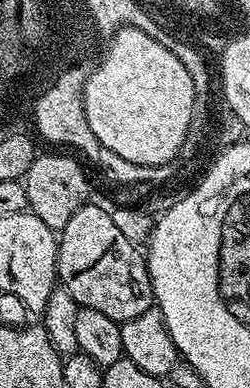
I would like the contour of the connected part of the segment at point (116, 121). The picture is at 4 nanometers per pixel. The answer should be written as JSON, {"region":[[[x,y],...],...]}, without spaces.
{"region":[[[120,27],[108,41],[105,57],[101,60],[101,65],[94,67],[89,73],[89,77],[85,81],[85,110],[87,123],[91,126],[91,131],[95,134],[95,138],[101,143],[102,147],[115,151],[122,158],[127,158],[127,161],[146,164],[147,166],[165,166],[168,160],[176,161],[180,147],[184,144],[184,135],[187,134],[187,128],[192,120],[192,114],[195,111],[195,91],[192,84],[192,78],[187,74],[187,70],[183,68],[183,62],[179,62],[175,54],[166,46],[161,45],[151,34],[144,33],[139,28]]]}

